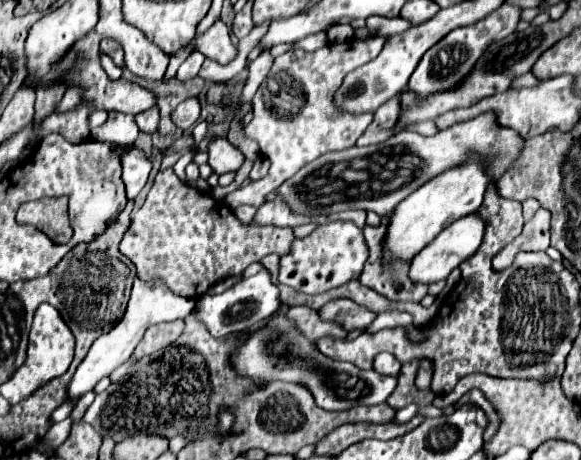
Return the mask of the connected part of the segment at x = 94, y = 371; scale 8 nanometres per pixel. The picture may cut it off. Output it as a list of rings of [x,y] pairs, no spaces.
[[[136,277],[124,317],[120,319],[120,323],[118,323],[112,331],[100,335],[100,337],[92,343],[86,359],[78,365],[74,377],[72,377],[70,385],[68,385],[68,397],[82,397],[82,395],[88,393],[90,389],[94,389],[96,383],[98,383],[102,377],[110,375],[116,367],[120,367],[120,365],[132,355],[134,347],[140,343],[140,339],[142,339],[142,335],[144,335],[144,331],[146,331],[148,327],[152,327],[152,325],[156,325],[156,323],[166,323],[166,321],[182,319],[182,317],[186,317],[186,315],[192,311],[192,307],[194,307],[194,299],[180,297],[180,295],[172,293],[172,291],[166,287],[166,283],[162,283],[162,281],[142,281],[142,279]]]

